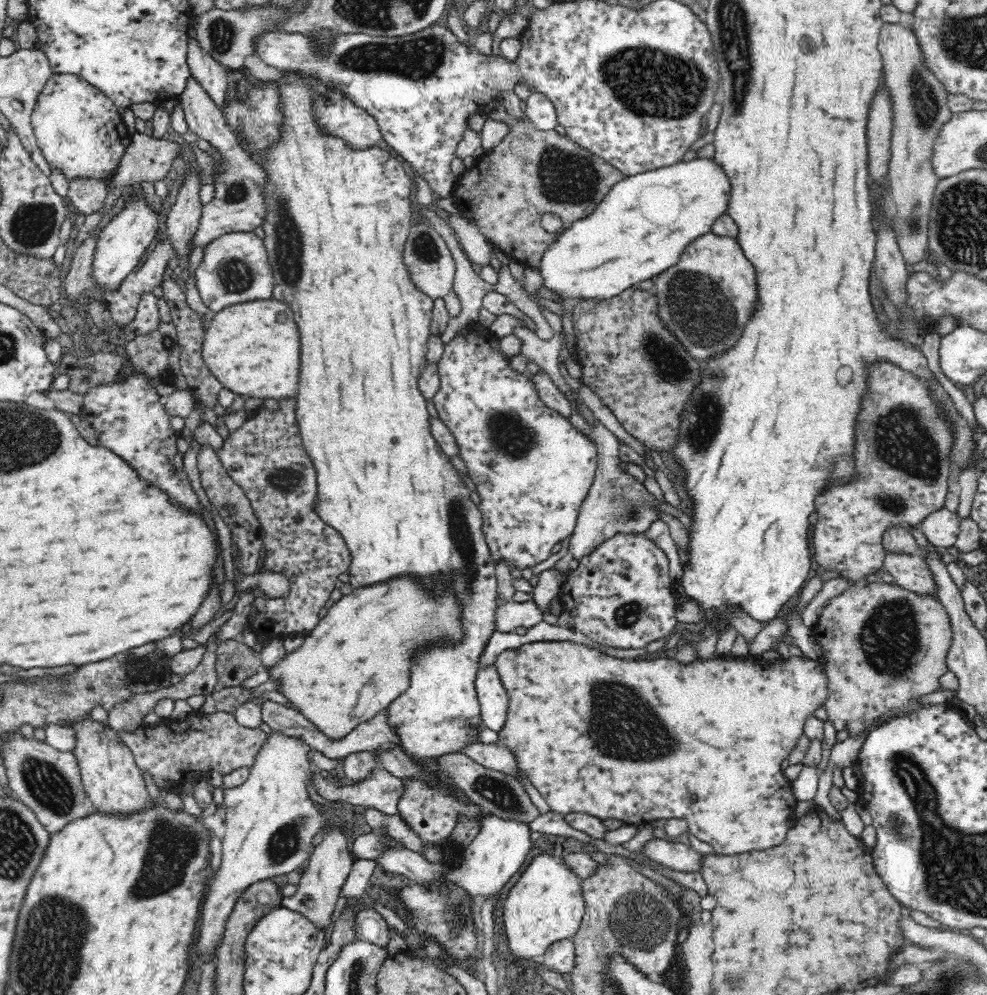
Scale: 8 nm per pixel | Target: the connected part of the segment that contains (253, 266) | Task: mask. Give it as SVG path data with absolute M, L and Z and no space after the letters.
M254 230L224 234L208 244L204 248L204 255L195 270L194 278L204 305L214 313L252 300L270 300L275 285L265 244Z

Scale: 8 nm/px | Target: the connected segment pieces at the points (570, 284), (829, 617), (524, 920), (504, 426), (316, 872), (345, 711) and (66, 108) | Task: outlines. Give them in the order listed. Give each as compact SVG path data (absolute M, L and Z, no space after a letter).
M695 158L624 177L610 189L588 218L576 220L571 227L564 228L556 242L544 252L540 268L542 286L563 297L567 305L618 296L632 285L653 279L678 264L688 244L710 234L716 220L727 214L731 198L731 177L714 158Z
M870 581L860 588L848 588L842 594L838 594L824 608L820 622L811 632L813 640L824 648L823 664L830 691L825 704L827 720L832 722L837 731L848 729L851 734L846 740L833 746L828 766L819 774L818 792L813 803L820 806L829 816L841 819L841 813L832 806L829 796L834 770L855 764L867 734L892 717L905 715L924 704L950 703L956 696L955 692L943 689L939 683L939 678L948 671L945 660L953 640L951 616L944 605L932 597L918 596L895 583Z
M547 852L536 855L504 902L505 933L512 956L524 964L529 959L539 959L551 944L573 940L585 913L583 879L566 864L563 856Z
M465 326L459 331L452 340L445 345L444 353L441 360L437 363L438 374L440 375L440 390L434 395L432 401L437 410L438 418L450 430L450 433L456 438L456 443L460 447L460 458L468 470L468 474L475 484L476 492L480 496L480 511L483 512L484 519L484 536L486 537L488 547L491 548L494 560L505 560L510 568L516 567L520 571L526 568L532 568L535 564L540 564L542 560L546 560L552 554L554 544L558 544L574 532L576 526L576 518L580 514L580 508L583 507L584 500L588 498L588 492L592 488L594 478L596 478L596 470L598 470L598 459L596 455L596 445L594 441L576 430L568 418L560 416L538 395L536 391L535 381L532 380L528 373L518 374L512 366L510 366L509 357L506 354L482 354L480 346L488 342L488 338L494 338L495 334L486 330L484 326Z
M330 826L325 832L324 840L313 850L308 867L302 873L297 892L292 898L282 898L283 908L298 912L312 923L318 932L328 934L328 928L332 926L332 914L338 906L342 894L342 886L346 884L354 857L347 845L348 834L341 827Z
M445 572L440 574L440 576L436 576L435 580L432 580L432 584L426 584L426 586L424 586L424 580L420 580L415 574L405 573L380 582L375 582L371 585L354 588L349 595L342 596L340 600L336 601L328 609L326 616L320 619L320 622L314 630L304 634L304 642L302 642L302 645L296 651L286 653L278 664L272 667L265 667L270 673L270 678L280 682L277 688L278 692L290 702L292 708L296 708L306 719L314 722L320 730L324 731L328 737L334 739L346 736L346 733L349 733L361 722L371 719L379 712L386 711L396 699L399 699L400 696L410 688L410 684L412 684L412 672L415 668L415 660L419 659L420 655L423 655L425 651L435 647L456 647L456 644L460 644L464 639L464 632L466 631L463 621L464 605L462 597L460 597L459 593L455 590L455 576L456 573Z
M53 73L31 114L37 147L51 168L64 171L68 180L77 176L106 180L131 138L119 111L120 108L81 76Z

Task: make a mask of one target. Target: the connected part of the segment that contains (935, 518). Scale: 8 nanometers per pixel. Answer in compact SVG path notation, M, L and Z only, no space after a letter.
M940 508L924 520L920 530L933 546L954 547L959 532L959 516L946 508Z

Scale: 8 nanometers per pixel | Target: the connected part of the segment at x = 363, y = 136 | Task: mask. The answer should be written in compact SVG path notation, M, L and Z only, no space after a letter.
M343 95L336 101L320 103L316 112L326 131L350 141L354 147L369 147L383 138L375 117Z

